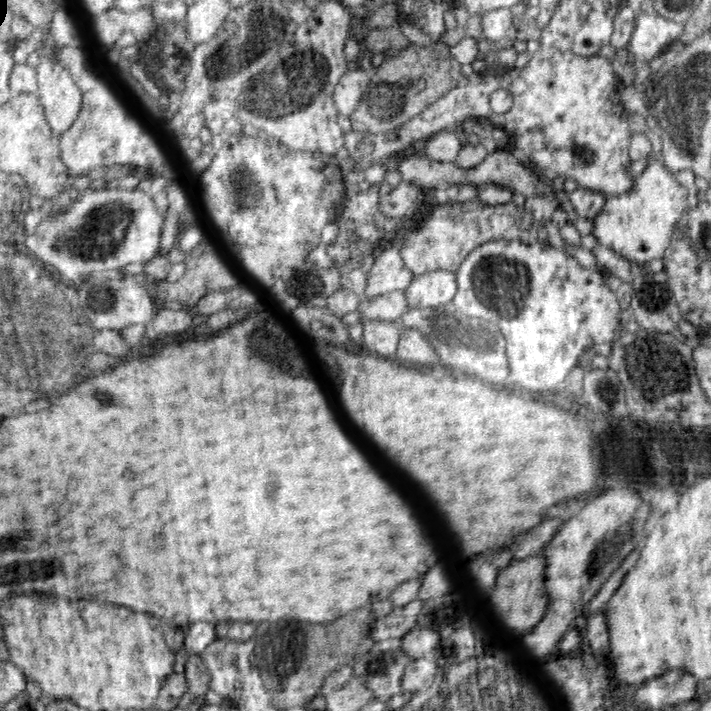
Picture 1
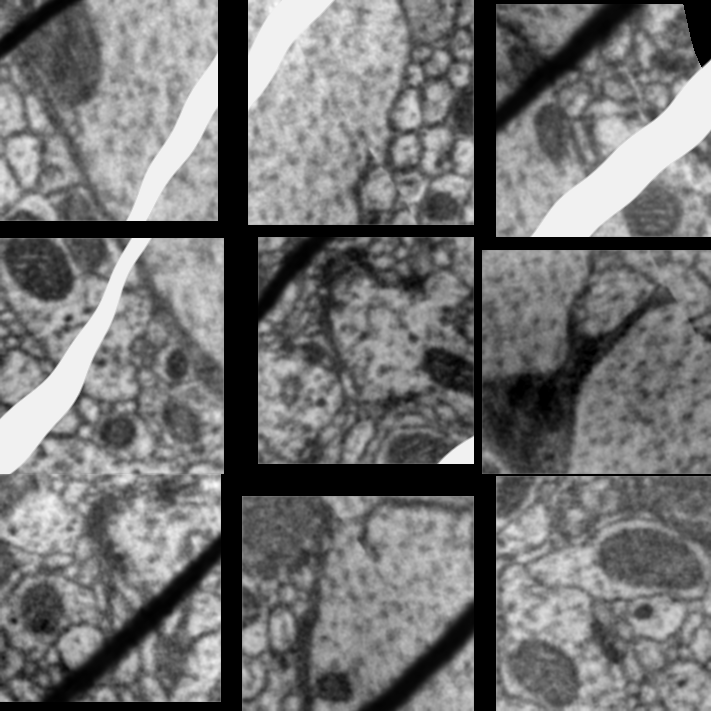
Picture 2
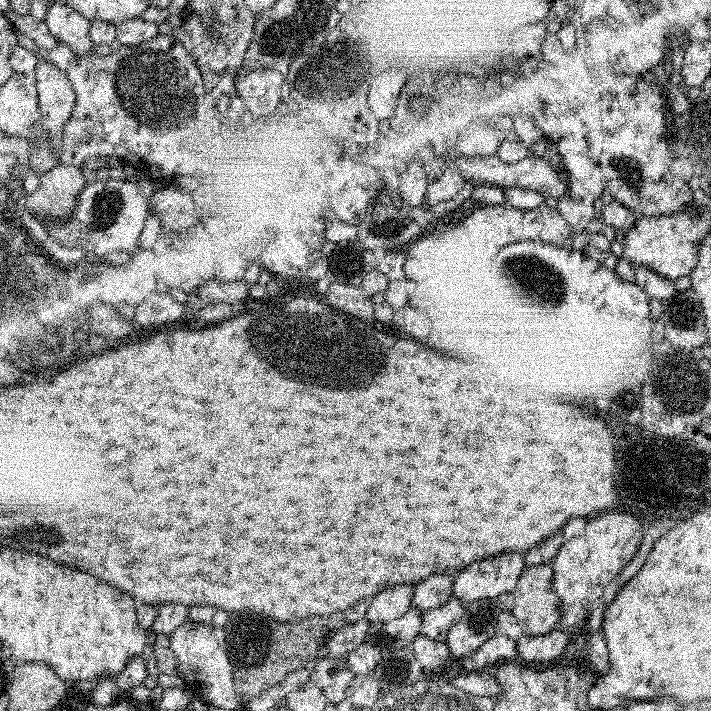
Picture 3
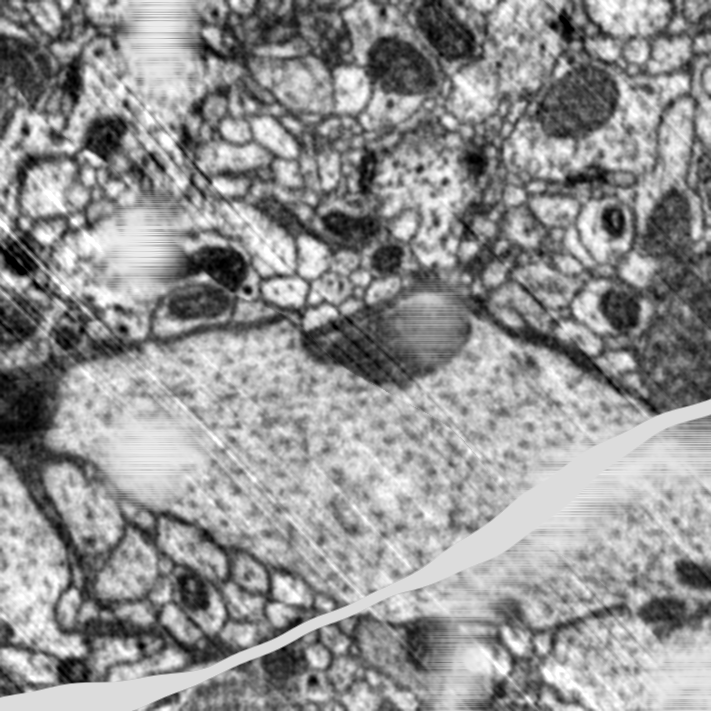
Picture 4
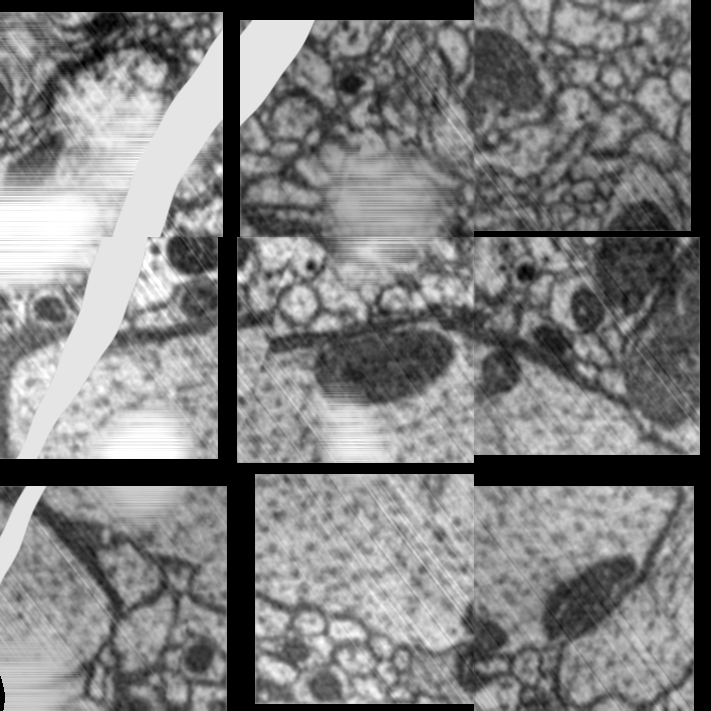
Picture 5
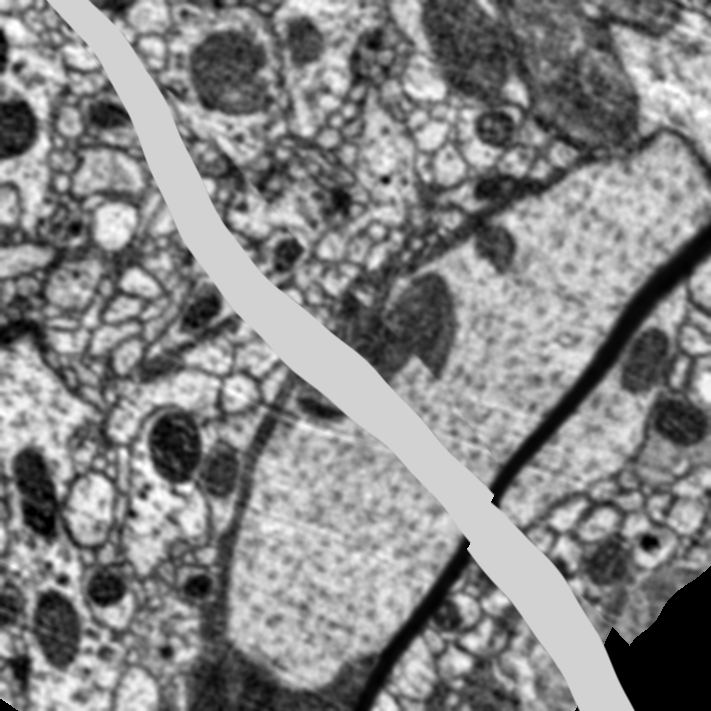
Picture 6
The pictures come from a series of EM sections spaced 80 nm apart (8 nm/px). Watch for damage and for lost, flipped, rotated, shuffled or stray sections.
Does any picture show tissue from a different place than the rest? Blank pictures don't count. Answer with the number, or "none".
none

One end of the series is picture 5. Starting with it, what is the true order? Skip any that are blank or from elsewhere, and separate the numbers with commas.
5, 6, 2, 4, 3, 1

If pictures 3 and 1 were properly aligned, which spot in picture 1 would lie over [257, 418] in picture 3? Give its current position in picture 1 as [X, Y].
[269, 424]

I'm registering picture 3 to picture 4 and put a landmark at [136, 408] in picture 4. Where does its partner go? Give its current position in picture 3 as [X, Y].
[548, 458]

